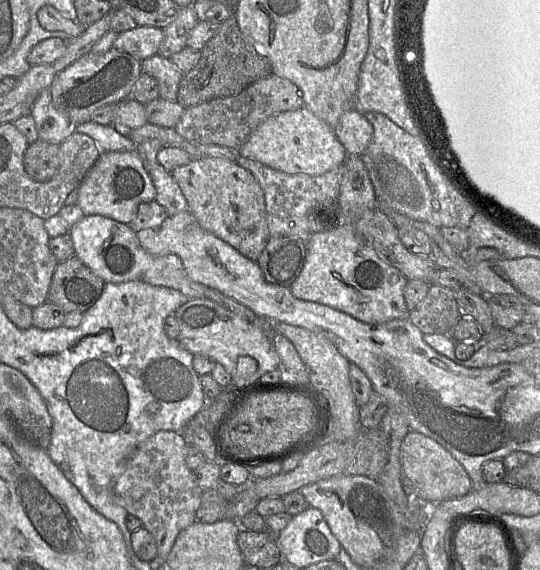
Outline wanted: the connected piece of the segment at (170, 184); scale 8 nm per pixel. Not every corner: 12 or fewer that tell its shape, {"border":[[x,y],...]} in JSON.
{"border":[[161,165],[148,170],[155,202],[167,215],[188,210],[171,174]]}

